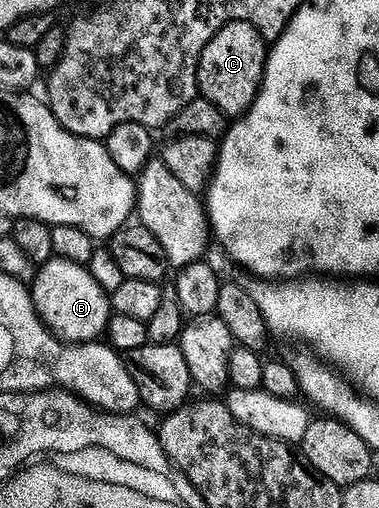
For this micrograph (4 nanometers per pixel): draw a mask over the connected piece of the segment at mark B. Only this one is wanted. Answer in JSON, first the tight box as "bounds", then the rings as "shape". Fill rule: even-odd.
{"bounds":[29,257,113,344],"shape":[[[54,257],[38,267],[34,282],[29,286],[31,299],[39,319],[56,338],[68,344],[82,344],[102,339],[113,313],[107,291],[93,280],[86,265]]]}

